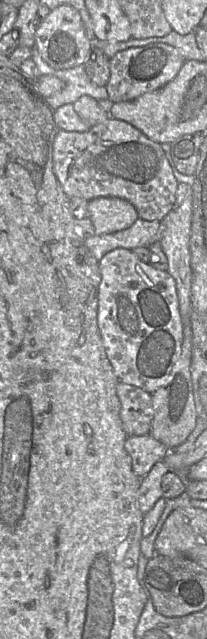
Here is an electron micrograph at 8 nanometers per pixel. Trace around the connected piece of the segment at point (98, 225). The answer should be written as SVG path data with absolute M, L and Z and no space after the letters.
M98 197L88 201L88 218L95 235L111 234L129 228L139 217L135 207L118 197Z

